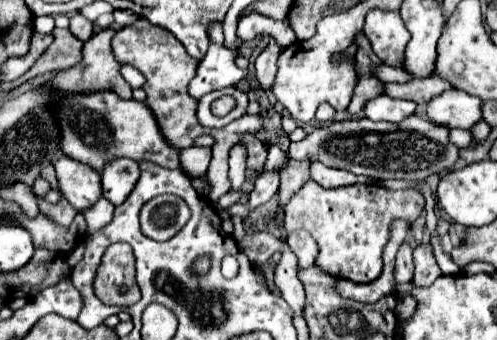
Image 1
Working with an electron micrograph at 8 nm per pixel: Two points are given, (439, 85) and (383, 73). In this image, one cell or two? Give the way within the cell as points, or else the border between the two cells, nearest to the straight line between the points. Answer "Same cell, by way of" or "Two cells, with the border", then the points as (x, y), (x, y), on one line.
Two cells, with the border (383, 82), (408, 83), (414, 81), (416, 78)

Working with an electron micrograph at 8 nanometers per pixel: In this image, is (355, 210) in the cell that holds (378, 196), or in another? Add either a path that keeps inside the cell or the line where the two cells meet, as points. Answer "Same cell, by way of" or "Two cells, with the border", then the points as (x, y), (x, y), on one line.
Same cell, by way of (365, 197)

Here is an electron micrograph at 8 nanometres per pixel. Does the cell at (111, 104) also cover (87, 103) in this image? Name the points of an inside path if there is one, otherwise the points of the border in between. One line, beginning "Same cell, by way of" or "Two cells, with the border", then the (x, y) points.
Same cell, by way of (109, 108)

